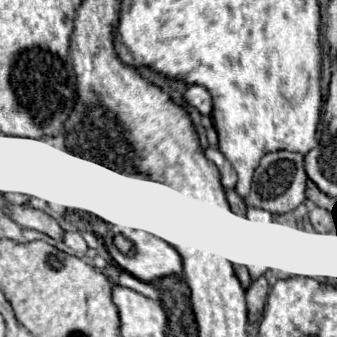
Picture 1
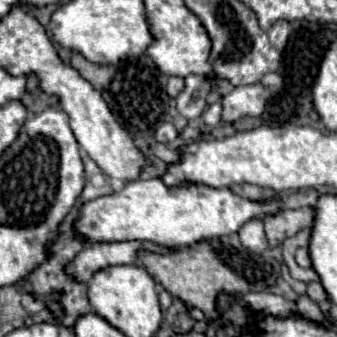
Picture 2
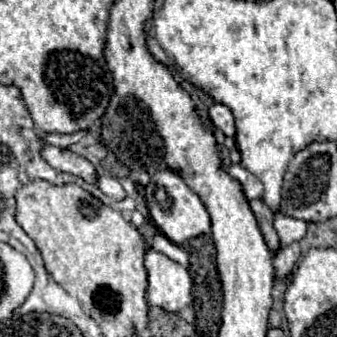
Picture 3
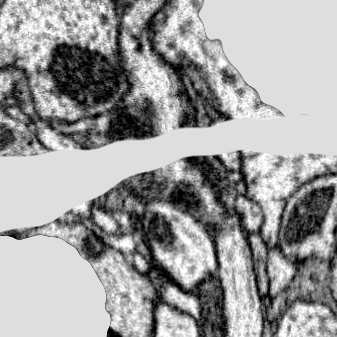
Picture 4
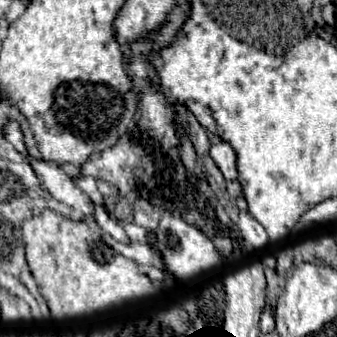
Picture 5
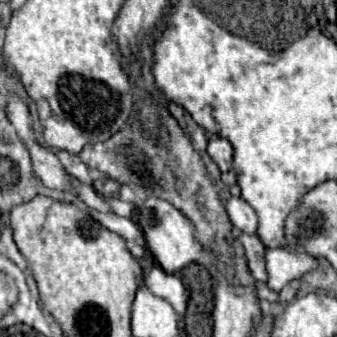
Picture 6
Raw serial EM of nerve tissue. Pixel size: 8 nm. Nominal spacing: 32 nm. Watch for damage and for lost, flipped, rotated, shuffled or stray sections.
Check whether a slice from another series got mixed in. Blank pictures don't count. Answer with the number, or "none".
2

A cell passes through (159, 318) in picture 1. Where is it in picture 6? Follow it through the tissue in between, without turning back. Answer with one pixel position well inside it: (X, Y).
(155, 324)

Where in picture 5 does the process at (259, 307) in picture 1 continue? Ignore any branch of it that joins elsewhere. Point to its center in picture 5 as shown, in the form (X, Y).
(285, 262)

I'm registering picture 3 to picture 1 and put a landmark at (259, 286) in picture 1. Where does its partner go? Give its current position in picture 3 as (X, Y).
(290, 253)

